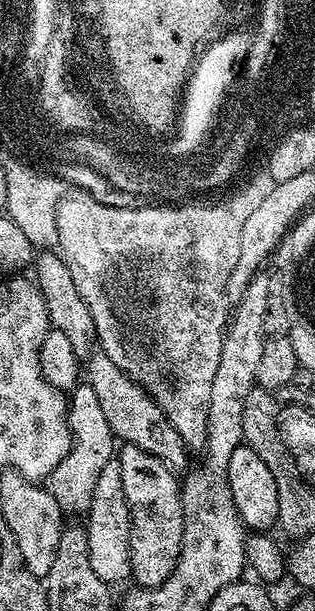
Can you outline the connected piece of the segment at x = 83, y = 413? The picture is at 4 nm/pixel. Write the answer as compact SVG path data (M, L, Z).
M81 383L72 390L68 398L69 429L73 433L71 451L55 467L55 471L47 478L47 488L53 494L55 503L59 503L62 514L88 514L91 501L95 499L95 486L99 484L99 474L103 467L115 457L115 438L111 427L103 416L103 407L99 407L99 399L95 399L95 391L88 383Z

